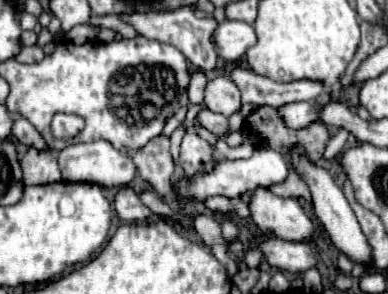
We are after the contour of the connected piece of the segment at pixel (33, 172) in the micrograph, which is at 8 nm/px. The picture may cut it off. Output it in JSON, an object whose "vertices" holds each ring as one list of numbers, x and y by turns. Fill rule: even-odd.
{"vertices":[[28,148,28,152,22,158,22,172,24,172,24,184,28,186,52,184,62,180,54,150]]}

